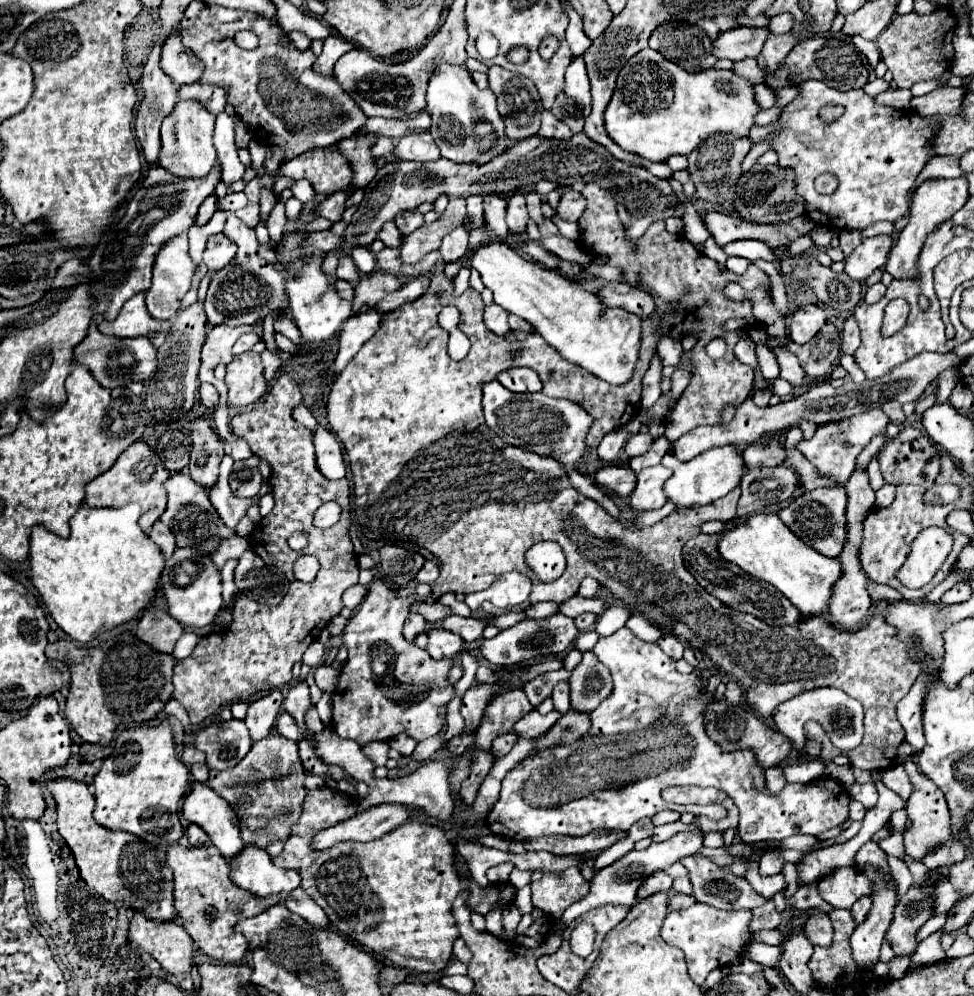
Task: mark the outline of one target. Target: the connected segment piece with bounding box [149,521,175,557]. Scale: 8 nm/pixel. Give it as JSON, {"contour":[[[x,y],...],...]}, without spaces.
{"contour":[[[157,521],[149,533],[149,537],[159,545],[159,549],[165,553],[165,557],[171,557],[175,551],[175,537],[169,531],[169,527],[165,527],[161,521]]]}

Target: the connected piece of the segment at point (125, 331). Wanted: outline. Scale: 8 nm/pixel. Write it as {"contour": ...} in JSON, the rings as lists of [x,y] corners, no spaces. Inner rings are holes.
{"contour":[[[137,293],[135,297],[129,299],[129,303],[125,303],[117,315],[117,319],[107,321],[103,319],[97,327],[103,335],[117,335],[117,337],[147,337],[155,347],[163,345],[165,337],[169,335],[169,327],[171,321],[159,321],[153,319],[149,315],[149,311],[145,309],[145,293]],[[151,327],[167,327],[163,331],[155,331],[151,333]]]}

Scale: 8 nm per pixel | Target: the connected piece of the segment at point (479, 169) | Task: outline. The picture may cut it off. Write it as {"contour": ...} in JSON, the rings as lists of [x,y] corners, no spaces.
{"contour":[[[583,131],[581,133],[575,133],[569,141],[563,141],[563,139],[541,139],[539,135],[535,137],[529,137],[529,139],[523,139],[523,141],[517,141],[513,147],[509,147],[505,151],[505,155],[499,155],[495,157],[493,161],[485,163],[485,165],[477,165],[477,163],[453,163],[449,159],[437,159],[437,161],[431,161],[431,163],[419,163],[419,161],[399,161],[399,163],[389,163],[385,165],[375,181],[365,189],[365,197],[363,201],[359,203],[359,209],[355,211],[351,223],[347,225],[347,231],[345,233],[353,233],[351,237],[357,239],[357,243],[361,247],[369,247],[375,239],[377,239],[377,233],[379,229],[387,223],[387,221],[393,221],[395,215],[399,211],[411,211],[411,209],[417,209],[421,203],[429,201],[433,203],[439,195],[447,195],[447,197],[469,197],[469,195],[489,195],[489,193],[511,193],[511,191],[517,191],[519,187],[521,189],[529,189],[533,187],[537,181],[551,181],[551,183],[557,183],[559,187],[569,187],[573,185],[575,181],[583,181],[583,183],[597,183],[599,187],[605,187],[605,189],[611,189],[613,191],[613,197],[615,201],[619,203],[621,207],[621,223],[625,223],[625,237],[627,241],[637,241],[651,223],[659,221],[659,219],[667,219],[667,217],[683,217],[683,205],[681,201],[677,199],[677,195],[673,193],[669,181],[665,179],[659,179],[655,175],[651,175],[649,171],[645,169],[637,169],[633,165],[627,165],[619,159],[615,159],[603,145],[595,143],[593,139],[589,139]]]}

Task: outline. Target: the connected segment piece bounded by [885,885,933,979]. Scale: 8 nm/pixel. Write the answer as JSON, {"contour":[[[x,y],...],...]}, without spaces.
{"contour":[[[911,885],[907,895],[897,903],[893,921],[885,935],[895,955],[904,958],[890,965],[888,974],[894,979],[900,979],[907,974],[911,966],[911,953],[917,947],[915,933],[931,917],[931,909],[933,909],[931,893],[925,887],[917,885]]]}

